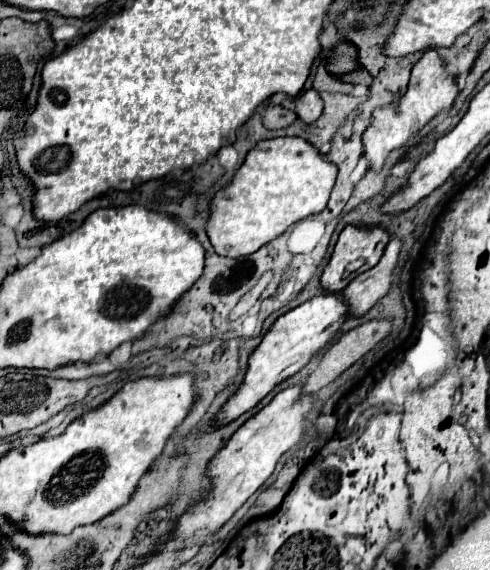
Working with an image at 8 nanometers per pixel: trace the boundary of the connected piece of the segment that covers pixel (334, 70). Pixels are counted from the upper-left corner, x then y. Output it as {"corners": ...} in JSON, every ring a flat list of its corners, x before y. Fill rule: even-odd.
{"corners":[[342,42,334,48,334,58,328,62,328,72,334,76,344,76,348,72,358,70,358,54,356,46,350,42]]}

